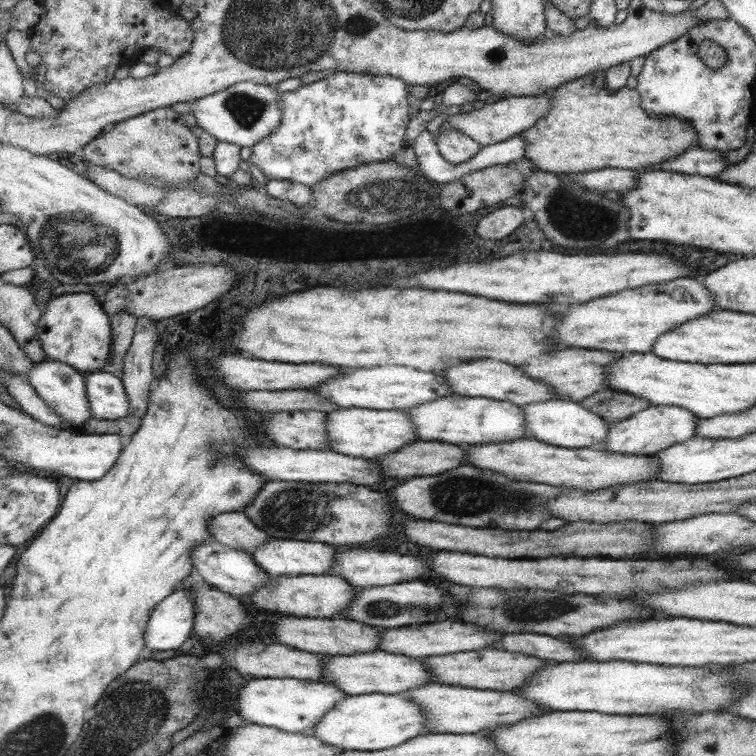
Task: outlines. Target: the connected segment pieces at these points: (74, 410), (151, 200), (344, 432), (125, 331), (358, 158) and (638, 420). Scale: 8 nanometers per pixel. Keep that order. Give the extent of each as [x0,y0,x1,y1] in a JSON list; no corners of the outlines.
[[26,359,92,430],[84,165,166,211],[328,408,417,459],[107,310,139,375],[248,72,407,188],[597,405,697,455]]

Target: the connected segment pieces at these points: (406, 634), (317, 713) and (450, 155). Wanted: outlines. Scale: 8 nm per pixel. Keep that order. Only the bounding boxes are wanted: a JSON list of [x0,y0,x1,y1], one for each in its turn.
[[379,620,503,660],[233,678,346,734],[435,128,480,165]]

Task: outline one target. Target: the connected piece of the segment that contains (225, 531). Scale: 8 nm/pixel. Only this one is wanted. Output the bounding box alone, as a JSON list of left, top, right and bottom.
[208,511,268,554]

